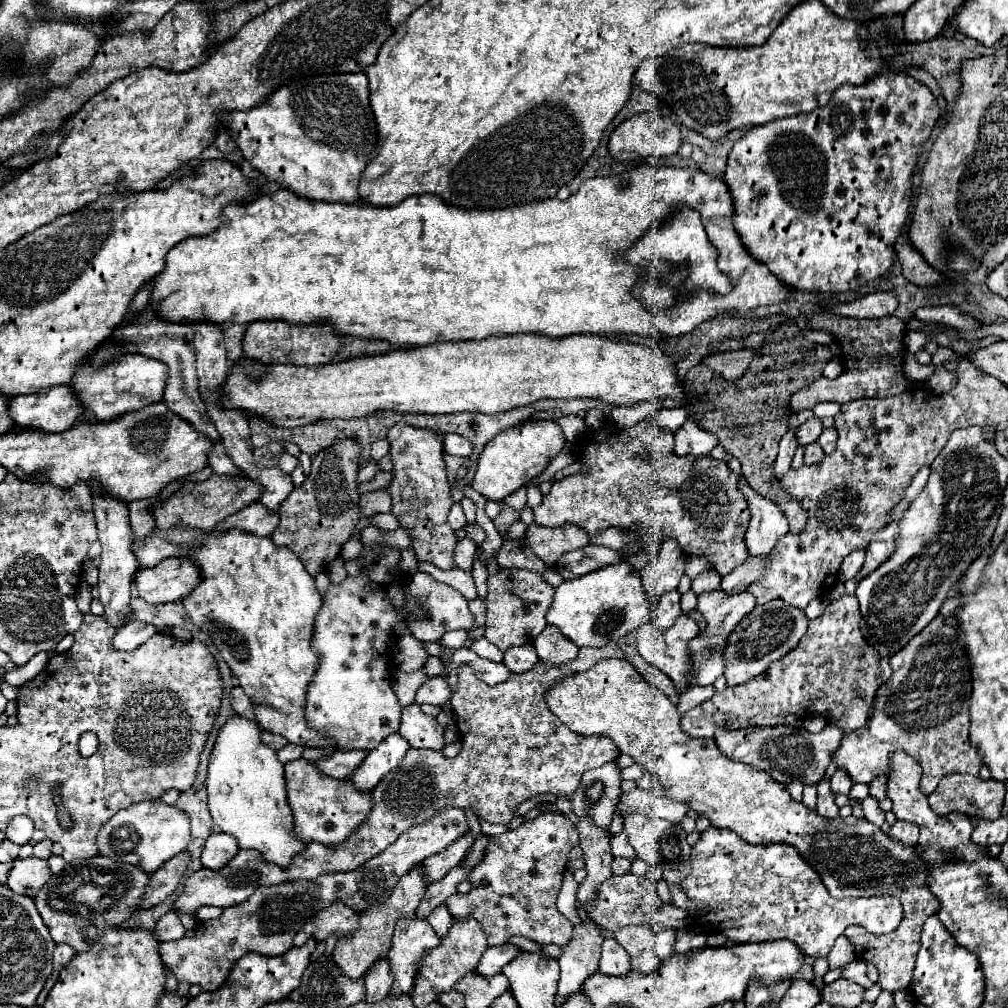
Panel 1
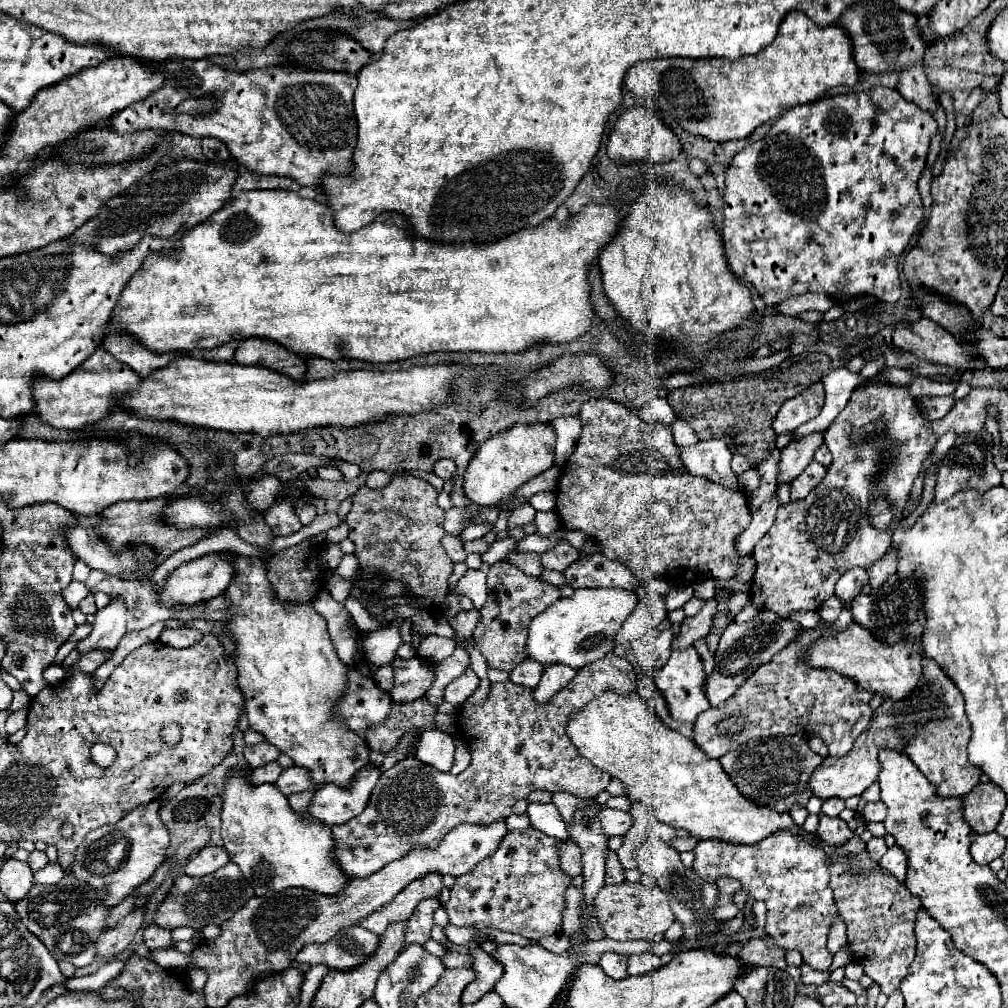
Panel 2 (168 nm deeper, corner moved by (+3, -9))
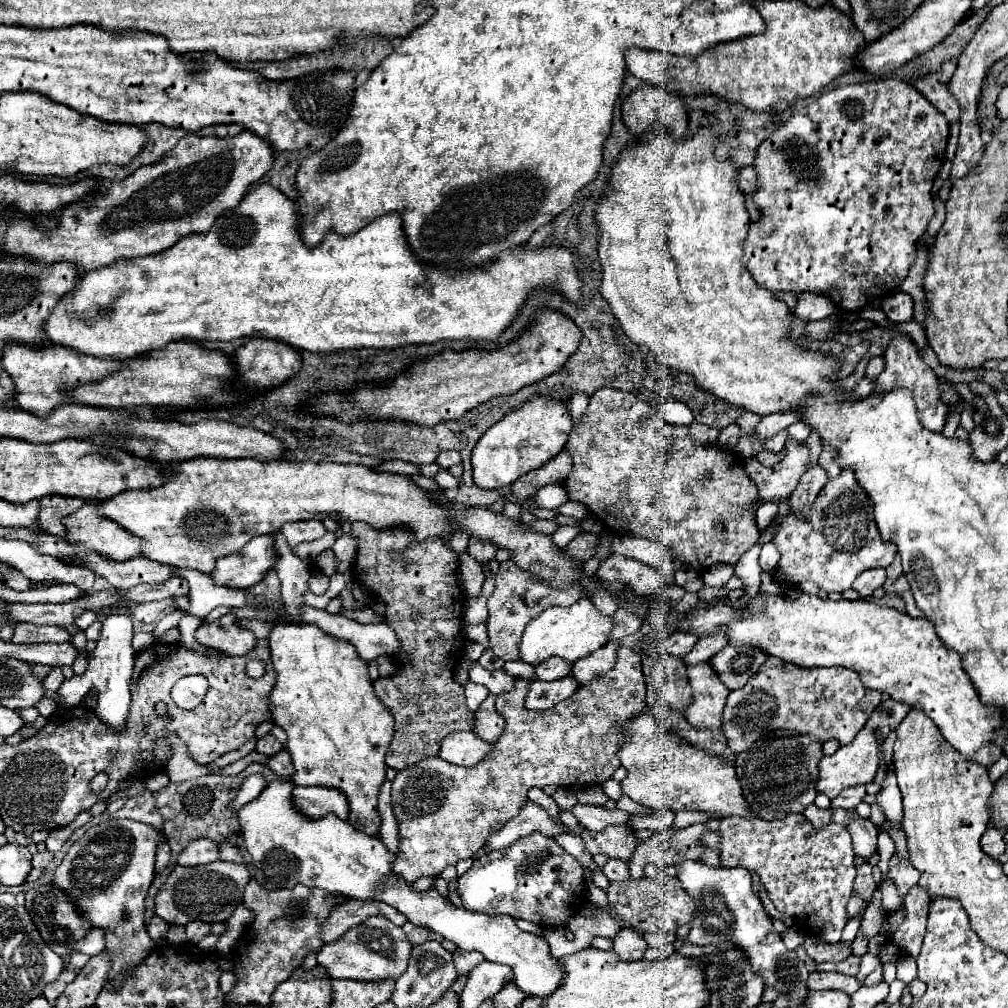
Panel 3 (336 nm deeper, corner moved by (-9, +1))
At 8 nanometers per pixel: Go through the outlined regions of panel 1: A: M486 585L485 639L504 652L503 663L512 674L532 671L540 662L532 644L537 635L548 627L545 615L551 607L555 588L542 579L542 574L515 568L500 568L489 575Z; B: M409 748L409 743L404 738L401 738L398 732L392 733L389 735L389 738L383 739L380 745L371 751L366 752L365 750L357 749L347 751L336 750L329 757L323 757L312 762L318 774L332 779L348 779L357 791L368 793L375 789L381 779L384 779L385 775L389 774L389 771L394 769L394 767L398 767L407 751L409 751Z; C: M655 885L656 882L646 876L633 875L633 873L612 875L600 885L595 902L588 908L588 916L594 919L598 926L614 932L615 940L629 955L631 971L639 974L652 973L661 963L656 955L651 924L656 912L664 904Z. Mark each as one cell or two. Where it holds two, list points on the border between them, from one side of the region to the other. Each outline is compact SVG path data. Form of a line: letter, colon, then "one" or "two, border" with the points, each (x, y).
A: two, border (531, 644), (511, 646), (504, 652)
B: two, border (368, 752), (358, 765), (348, 778)
C: two, border (650, 925), (647, 923), (632, 924), (623, 926), (614, 932)

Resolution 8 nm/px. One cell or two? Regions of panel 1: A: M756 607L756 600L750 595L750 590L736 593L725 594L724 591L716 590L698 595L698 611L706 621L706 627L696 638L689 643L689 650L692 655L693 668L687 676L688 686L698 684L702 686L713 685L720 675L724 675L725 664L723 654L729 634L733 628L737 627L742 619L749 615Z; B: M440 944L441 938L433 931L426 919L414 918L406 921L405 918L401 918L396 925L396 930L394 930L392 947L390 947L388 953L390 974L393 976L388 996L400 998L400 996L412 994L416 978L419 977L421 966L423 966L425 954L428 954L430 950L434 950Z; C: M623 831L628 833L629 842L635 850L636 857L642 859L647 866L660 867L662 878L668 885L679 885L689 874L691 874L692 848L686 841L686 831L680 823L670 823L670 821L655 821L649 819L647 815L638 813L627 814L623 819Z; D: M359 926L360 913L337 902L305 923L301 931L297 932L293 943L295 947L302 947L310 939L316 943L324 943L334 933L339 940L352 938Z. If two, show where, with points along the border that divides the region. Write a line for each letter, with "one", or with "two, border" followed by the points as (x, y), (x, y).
A: one
B: one
C: one
D: one

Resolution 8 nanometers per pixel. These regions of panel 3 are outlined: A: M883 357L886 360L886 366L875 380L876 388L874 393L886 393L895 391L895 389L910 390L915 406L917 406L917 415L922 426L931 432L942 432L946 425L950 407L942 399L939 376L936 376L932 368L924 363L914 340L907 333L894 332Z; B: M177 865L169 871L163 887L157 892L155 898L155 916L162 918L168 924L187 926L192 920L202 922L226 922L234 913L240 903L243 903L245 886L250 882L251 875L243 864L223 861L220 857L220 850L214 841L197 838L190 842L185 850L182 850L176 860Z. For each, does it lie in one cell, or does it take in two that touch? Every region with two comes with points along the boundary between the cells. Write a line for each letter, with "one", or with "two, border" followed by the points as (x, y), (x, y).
A: one
B: two, border (220, 859), (198, 865), (177, 865)

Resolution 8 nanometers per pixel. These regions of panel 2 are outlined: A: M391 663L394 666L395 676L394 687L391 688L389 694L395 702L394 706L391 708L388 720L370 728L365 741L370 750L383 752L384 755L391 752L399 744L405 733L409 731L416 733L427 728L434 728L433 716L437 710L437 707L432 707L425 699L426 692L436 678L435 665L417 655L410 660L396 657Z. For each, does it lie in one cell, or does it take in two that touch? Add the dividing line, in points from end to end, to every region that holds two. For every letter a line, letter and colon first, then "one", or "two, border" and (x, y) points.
A: two, border (424, 699), (415, 699), (407, 703), (395, 703)

